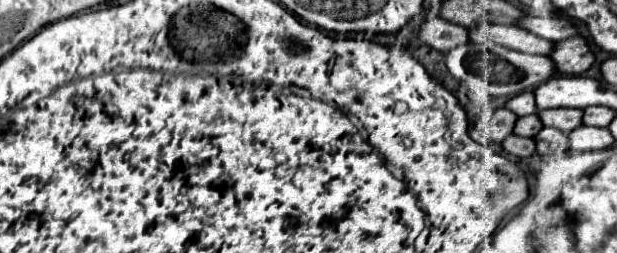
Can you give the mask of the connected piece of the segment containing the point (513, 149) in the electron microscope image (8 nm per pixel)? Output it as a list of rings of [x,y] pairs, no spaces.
[[[510,134],[504,142],[502,142],[502,148],[508,152],[508,154],[514,154],[514,156],[532,156],[536,152],[536,142],[532,138],[522,138],[522,136],[516,136],[516,134]]]

